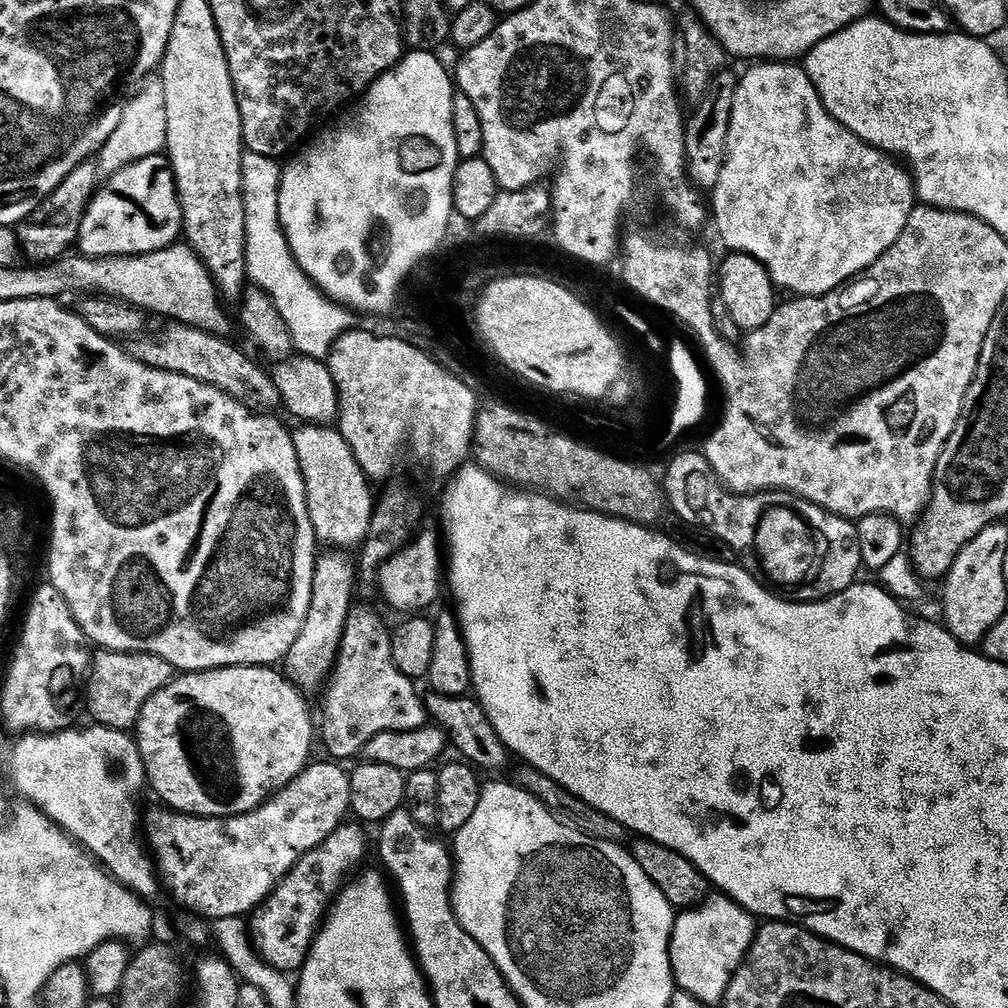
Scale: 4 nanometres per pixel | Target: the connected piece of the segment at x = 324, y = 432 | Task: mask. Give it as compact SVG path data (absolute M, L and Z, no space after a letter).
M304 424L300 426L297 432L293 431L291 433L292 445L296 448L296 457L300 463L300 469L302 470L302 478L304 479L304 485L306 486L306 502L308 503L308 513L310 514L310 522L314 526L316 531L317 541L321 545L329 544L327 546L332 550L354 550L359 549L363 544L364 540L367 538L368 531L370 530L372 513L374 509L374 497L372 498L372 490L370 487L370 482L368 478L364 475L364 472L358 466L354 454L352 453L352 448L348 445L348 441L345 440L344 435L341 434L335 427L332 426L321 426L319 424Z

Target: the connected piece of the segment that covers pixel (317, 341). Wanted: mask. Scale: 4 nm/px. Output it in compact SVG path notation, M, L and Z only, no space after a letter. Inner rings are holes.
M251 154L244 157L244 205L246 206L246 266L248 267L248 280L255 287L261 288L270 299L278 314L281 315L282 322L286 324L295 351L301 357L323 361L336 347L337 340L349 331L349 313L341 305L331 301L298 266L294 254L290 250L290 242L284 233L284 227L280 221L280 211L278 210L278 198L280 197L280 177L282 168L277 161L263 160L259 156Z

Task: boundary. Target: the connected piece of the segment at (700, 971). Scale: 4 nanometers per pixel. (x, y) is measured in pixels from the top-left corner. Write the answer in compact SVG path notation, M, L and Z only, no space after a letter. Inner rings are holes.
M723 894L709 895L703 904L681 911L672 928L672 972L676 975L679 991L688 992L705 1006L719 1005L730 986L732 975L739 970L744 957L752 949L752 941L756 939L757 931L758 924L752 913Z

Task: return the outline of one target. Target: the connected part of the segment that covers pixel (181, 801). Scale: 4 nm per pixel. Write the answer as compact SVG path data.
M241 666L239 668L216 668L213 672L190 672L177 675L171 684L154 693L146 702L136 724L134 735L136 745L140 748L142 758L146 762L148 782L151 791L156 791L165 800L169 809L175 810L185 816L202 816L205 818L227 818L241 816L253 812L256 808L271 800L277 792L288 788L307 769L312 756L312 739L317 739L318 732L312 729L312 716L308 713L308 704L292 681L283 671L272 666Z

